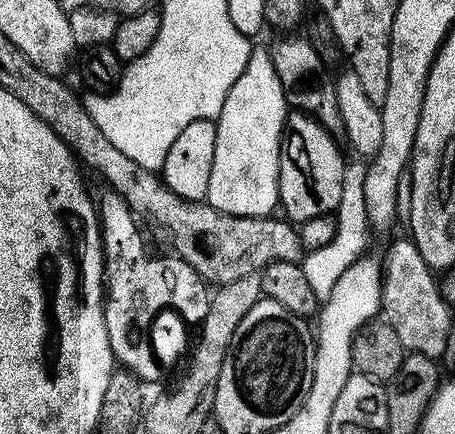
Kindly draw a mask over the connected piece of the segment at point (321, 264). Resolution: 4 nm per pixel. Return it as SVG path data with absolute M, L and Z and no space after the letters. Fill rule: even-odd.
M348 163L343 170L343 189L341 190L341 202L336 215L336 233L333 240L327 246L313 249L306 253L301 260L301 267L309 286L313 286L313 294L316 298L326 298L337 286L337 280L349 266L353 266L358 260L364 259L367 243L371 240L373 229L367 222L367 207L365 206L365 194L363 183L365 182L366 167L361 163Z

